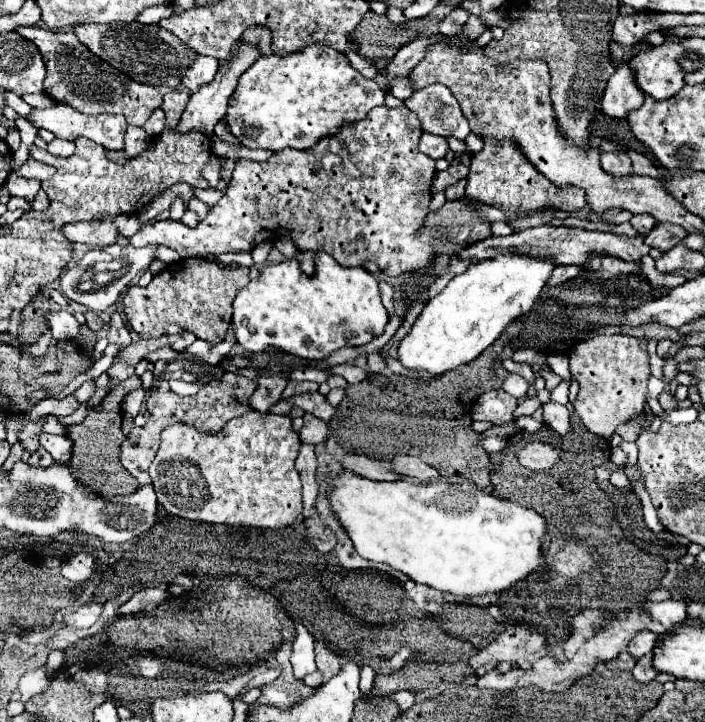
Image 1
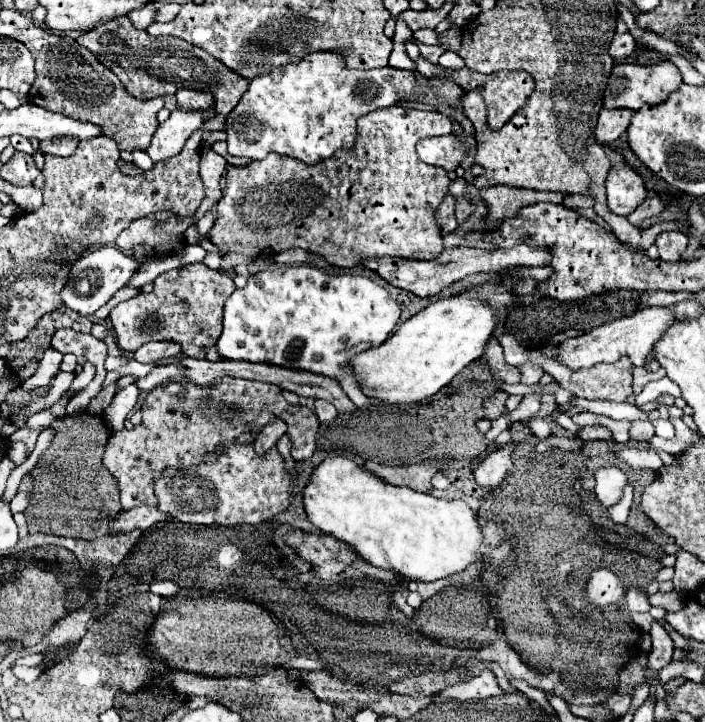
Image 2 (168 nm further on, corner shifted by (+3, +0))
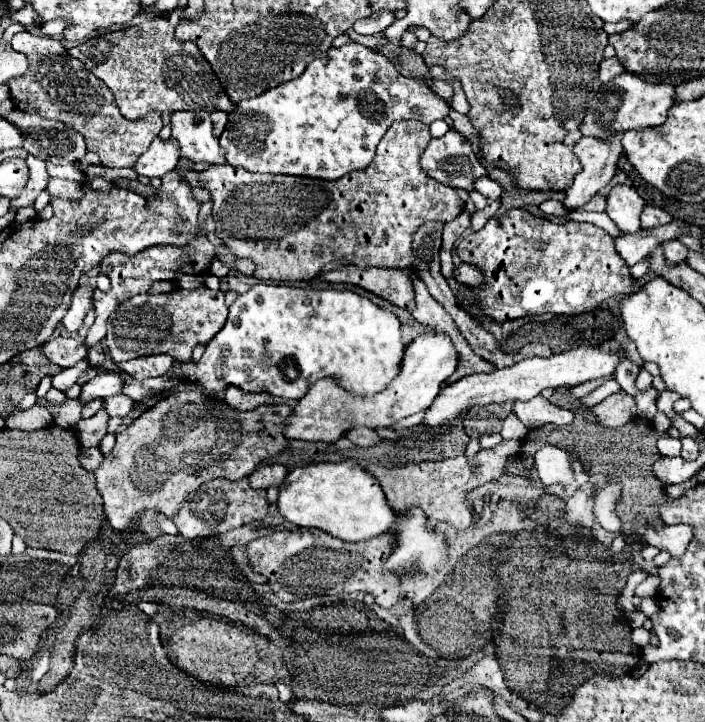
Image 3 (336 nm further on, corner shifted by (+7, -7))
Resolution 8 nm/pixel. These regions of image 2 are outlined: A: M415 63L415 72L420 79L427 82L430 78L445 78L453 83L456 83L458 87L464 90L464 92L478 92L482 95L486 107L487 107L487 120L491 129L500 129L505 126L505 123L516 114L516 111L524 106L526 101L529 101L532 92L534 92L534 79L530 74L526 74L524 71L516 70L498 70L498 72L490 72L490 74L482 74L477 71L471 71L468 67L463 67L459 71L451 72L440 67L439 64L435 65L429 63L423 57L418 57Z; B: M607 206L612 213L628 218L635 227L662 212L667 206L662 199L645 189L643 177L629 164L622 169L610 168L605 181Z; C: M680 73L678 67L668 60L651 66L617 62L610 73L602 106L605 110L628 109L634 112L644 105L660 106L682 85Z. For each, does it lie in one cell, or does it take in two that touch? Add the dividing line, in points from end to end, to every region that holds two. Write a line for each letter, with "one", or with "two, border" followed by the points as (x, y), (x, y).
A: one
B: two, border (650, 193), (637, 206), (626, 216)
C: one

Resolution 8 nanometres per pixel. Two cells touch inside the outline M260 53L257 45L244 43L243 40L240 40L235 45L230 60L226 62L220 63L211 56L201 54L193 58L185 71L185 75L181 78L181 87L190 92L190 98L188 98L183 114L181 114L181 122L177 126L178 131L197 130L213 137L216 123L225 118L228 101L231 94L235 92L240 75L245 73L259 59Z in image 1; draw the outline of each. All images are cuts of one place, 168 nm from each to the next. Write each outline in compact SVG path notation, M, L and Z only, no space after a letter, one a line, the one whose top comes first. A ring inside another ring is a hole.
M243 40L237 42L230 60L220 64L215 78L210 83L200 85L195 93L190 94L185 110L181 114L181 122L177 126L178 131L187 132L189 130L197 130L209 137L213 137L216 123L221 122L221 119L225 118L228 101L231 98L231 94L235 92L240 75L245 73L259 59L260 53L261 51L259 51L257 45L244 43Z
M198 54L190 61L185 75L181 78L181 87L190 94L195 93L200 85L210 83L219 70L220 62L211 56Z

